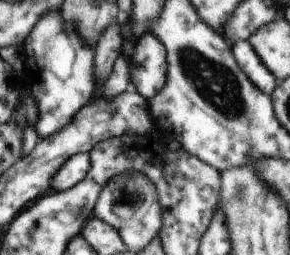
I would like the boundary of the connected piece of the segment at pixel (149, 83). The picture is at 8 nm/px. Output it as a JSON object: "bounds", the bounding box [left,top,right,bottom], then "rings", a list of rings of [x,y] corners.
{"bounds":[128,32,167,100],"rings":[[[150,32],[142,35],[128,59],[132,88],[148,100],[167,82],[167,51],[162,42]]]}

